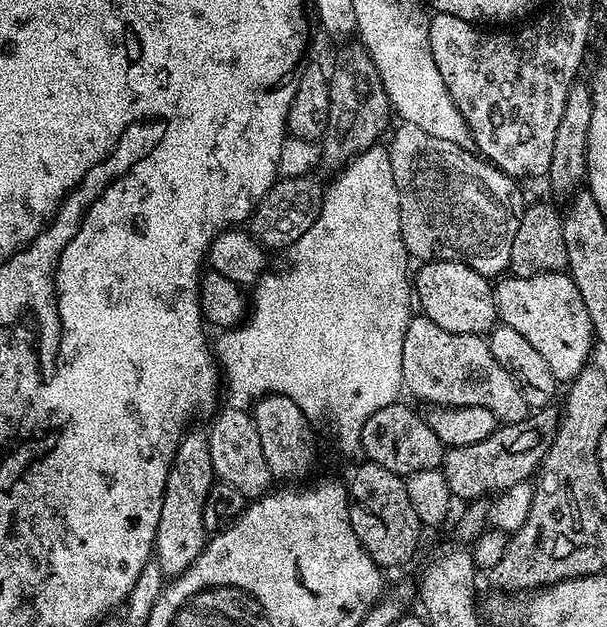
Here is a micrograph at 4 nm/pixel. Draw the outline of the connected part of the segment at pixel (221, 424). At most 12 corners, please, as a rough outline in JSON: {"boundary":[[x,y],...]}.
{"boundary":[[223,407],[208,430],[215,476],[261,497],[272,476],[253,414]]}

